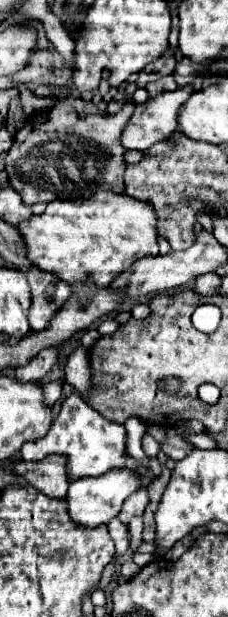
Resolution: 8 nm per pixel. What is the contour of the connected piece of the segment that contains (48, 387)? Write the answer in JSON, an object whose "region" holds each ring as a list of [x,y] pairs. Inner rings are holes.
{"region":[[[64,378],[58,381],[52,381],[43,386],[45,392],[45,404],[53,407],[62,396],[62,385]]]}

